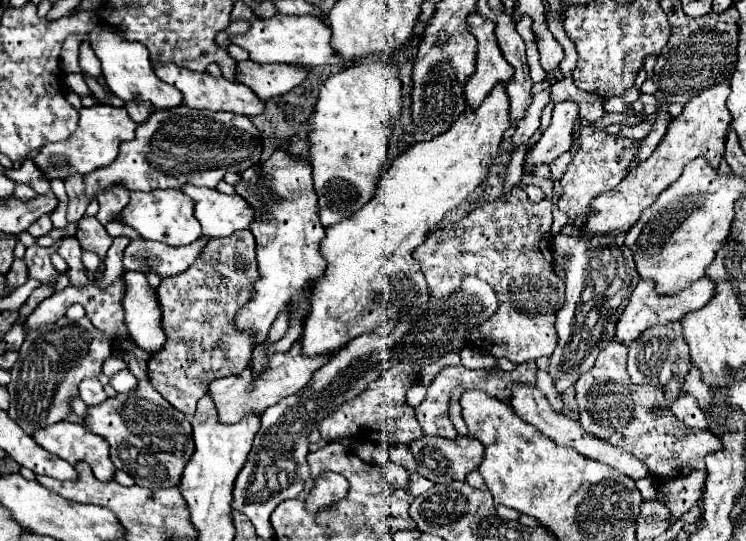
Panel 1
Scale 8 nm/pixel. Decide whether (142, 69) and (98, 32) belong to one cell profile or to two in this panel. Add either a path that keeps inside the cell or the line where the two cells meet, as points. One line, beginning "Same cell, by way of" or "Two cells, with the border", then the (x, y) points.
Same cell, by way of (141, 71)

